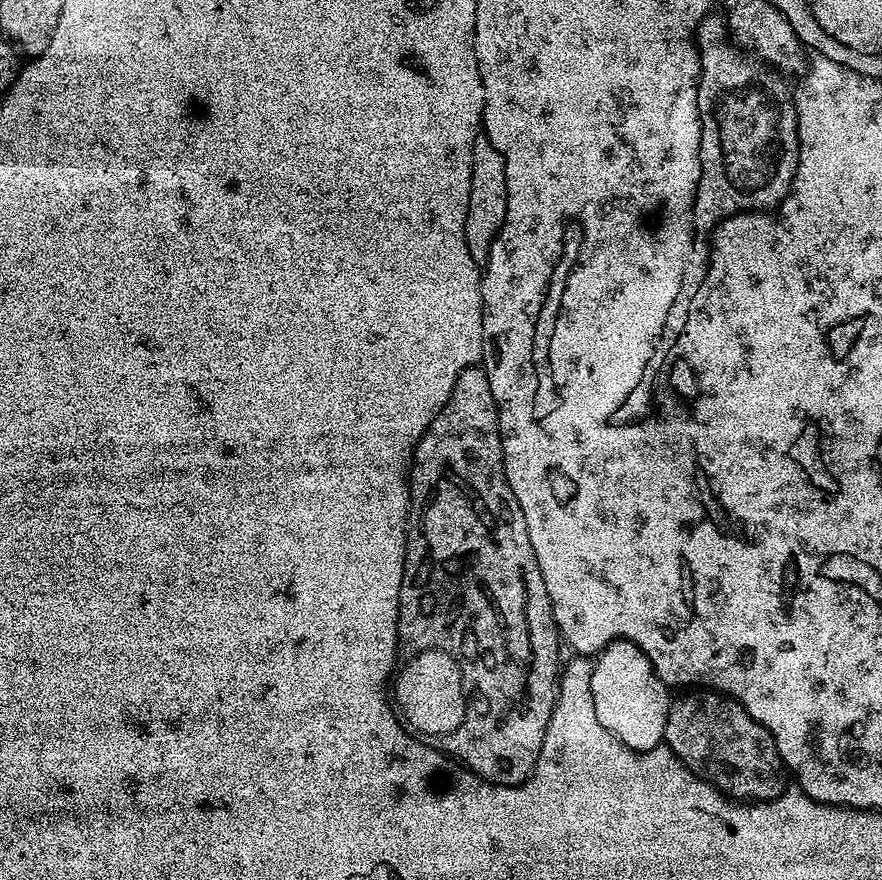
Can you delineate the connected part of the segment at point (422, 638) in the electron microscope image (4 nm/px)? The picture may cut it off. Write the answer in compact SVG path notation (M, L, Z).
M483 367L467 368L462 370L462 374L458 374L458 382L446 406L442 406L434 422L430 422L424 436L416 443L416 451L412 454L408 489L408 553L404 559L404 577L396 627L396 650L402 667L394 676L395 707L408 731L422 743L455 758L471 772L481 776L483 780L489 780L492 784L520 784L531 776L538 762L542 738L546 738L546 726L556 705L558 677L562 671L560 648L562 649L562 637L556 630L550 598L546 594L546 582L542 582L542 570L538 570L538 562L534 558L534 546L530 546L526 518L522 518L518 498L514 498L506 482L500 441L500 419L494 394L490 390L490 378L484 373Z

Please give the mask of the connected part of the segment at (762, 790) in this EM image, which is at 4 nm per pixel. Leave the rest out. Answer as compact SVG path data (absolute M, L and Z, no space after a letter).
M692 690L677 696L680 697L677 700L675 697L668 706L663 743L695 776L712 785L725 797L741 802L773 800L785 792L786 769L778 754L778 746L766 726L750 718L750 714L740 703L723 692Z

